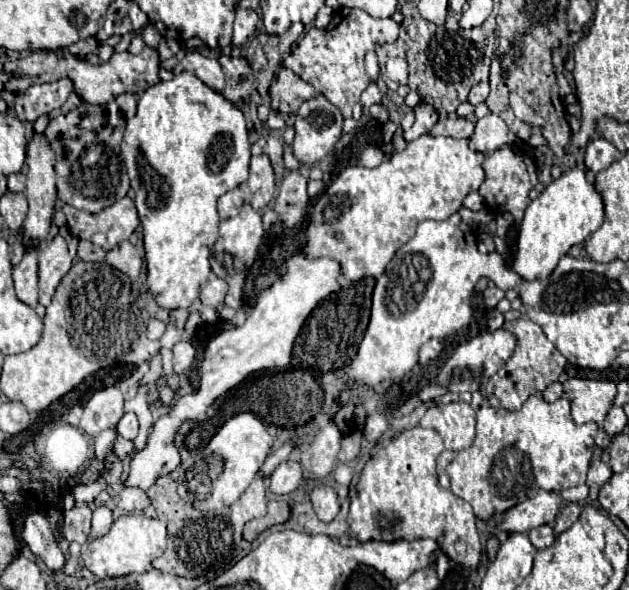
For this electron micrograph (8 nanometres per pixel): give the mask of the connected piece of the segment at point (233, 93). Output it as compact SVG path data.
M220 55L218 61L226 75L226 89L222 95L232 103L240 103L254 91L254 73L250 65L246 59L230 55Z

